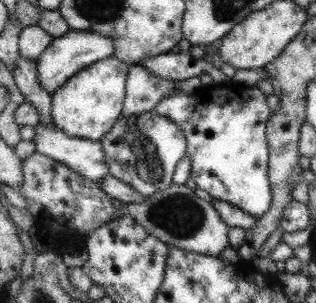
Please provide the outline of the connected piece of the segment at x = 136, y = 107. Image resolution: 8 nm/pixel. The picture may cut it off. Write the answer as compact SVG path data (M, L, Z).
M130 65L125 80L124 108L122 117L136 116L151 111L169 94L180 90L182 94L193 94L200 88L198 79L171 81L154 76L146 67Z

